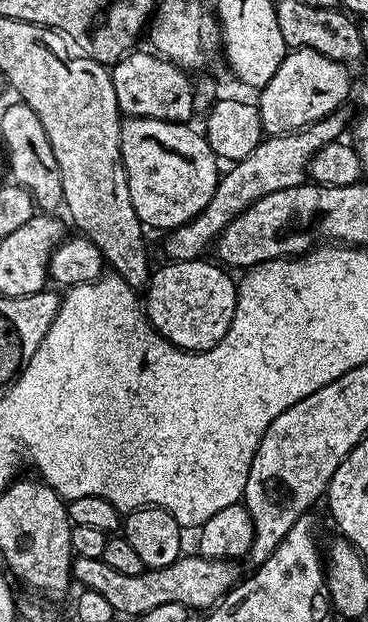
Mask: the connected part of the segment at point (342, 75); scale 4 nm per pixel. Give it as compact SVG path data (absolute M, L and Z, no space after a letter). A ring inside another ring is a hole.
M289 49L282 64L278 64L278 72L258 90L263 133L268 136L289 134L337 113L352 90L352 74L348 70L351 69L345 63L330 59L322 52Z

